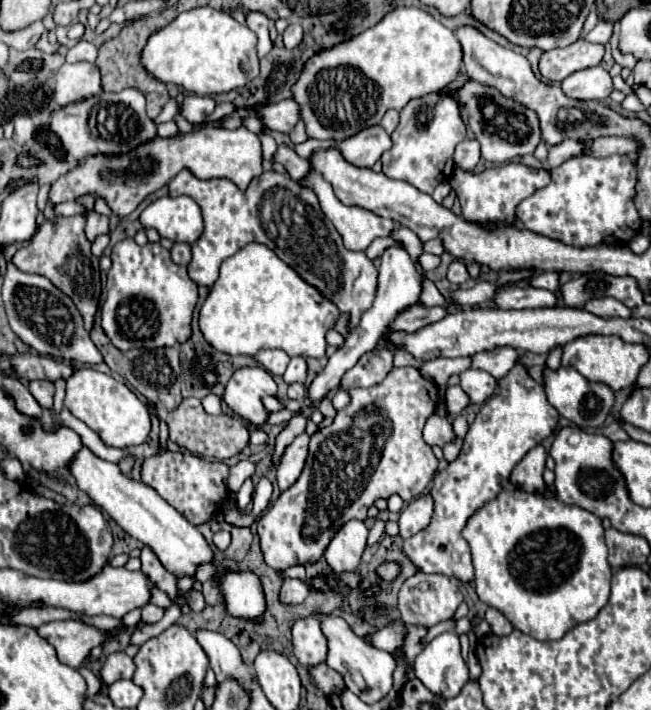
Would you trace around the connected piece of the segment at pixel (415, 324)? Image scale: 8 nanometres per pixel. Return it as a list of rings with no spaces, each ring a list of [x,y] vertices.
[[[421,305],[409,307],[405,313],[391,321],[391,329],[383,337],[391,337],[395,329],[403,329],[405,333],[415,333],[415,329],[423,329],[423,325],[431,325],[431,321],[439,321],[447,315],[447,307],[431,307],[425,309]]]

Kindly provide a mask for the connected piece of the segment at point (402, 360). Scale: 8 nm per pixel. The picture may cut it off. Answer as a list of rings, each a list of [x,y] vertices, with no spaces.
[[[403,349],[395,353],[395,365],[397,365],[397,367],[405,367],[405,365],[411,365],[411,367],[421,367],[421,363],[423,363],[423,361],[415,359],[411,353],[407,353],[407,351],[403,351]]]

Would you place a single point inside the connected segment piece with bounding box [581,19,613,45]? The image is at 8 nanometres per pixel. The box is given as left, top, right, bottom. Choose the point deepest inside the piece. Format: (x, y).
(602, 32)

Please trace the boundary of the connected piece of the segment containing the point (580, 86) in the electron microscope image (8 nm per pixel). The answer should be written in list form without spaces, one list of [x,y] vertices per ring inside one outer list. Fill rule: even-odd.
[[[591,67],[581,69],[579,73],[573,73],[561,83],[561,89],[571,99],[597,99],[603,101],[613,93],[613,77],[603,67]]]

